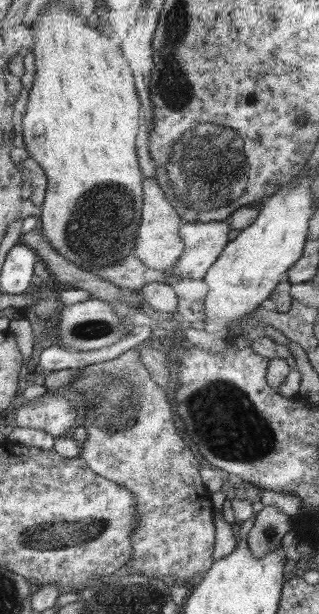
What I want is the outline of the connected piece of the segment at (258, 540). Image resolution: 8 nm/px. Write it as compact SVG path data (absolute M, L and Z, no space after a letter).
M276 506L257 507L256 519L247 534L247 546L257 560L270 551L282 551L281 538L292 530L292 518L282 514Z

